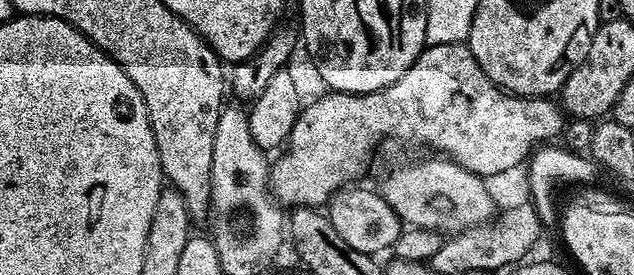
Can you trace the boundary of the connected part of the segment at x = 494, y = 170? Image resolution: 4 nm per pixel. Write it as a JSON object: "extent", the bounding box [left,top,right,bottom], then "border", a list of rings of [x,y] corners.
{"extent":[269,43,565,208],"border":[[[466,43],[455,44],[432,44],[424,47],[423,53],[413,62],[413,66],[409,66],[409,70],[405,70],[405,74],[401,74],[401,78],[397,78],[392,84],[386,84],[383,88],[377,88],[374,92],[341,92],[338,90],[324,91],[324,96],[316,98],[312,104],[304,103],[299,110],[299,117],[293,126],[293,130],[289,134],[285,150],[278,153],[279,156],[270,161],[269,164],[269,183],[271,192],[275,195],[275,199],[283,206],[304,206],[309,208],[319,208],[326,205],[330,201],[331,195],[344,184],[358,181],[359,176],[363,176],[367,172],[367,167],[371,164],[371,159],[375,156],[375,147],[382,142],[386,136],[392,136],[395,140],[408,140],[411,144],[428,144],[429,147],[435,148],[436,153],[442,154],[444,157],[450,158],[465,166],[470,172],[475,172],[478,176],[488,178],[495,174],[501,174],[502,171],[509,171],[510,168],[518,168],[531,156],[533,149],[540,142],[554,141],[564,131],[565,113],[558,103],[554,104],[551,98],[528,98],[525,96],[517,96],[514,92],[504,92],[494,84],[485,74],[485,70],[481,70],[481,66],[477,62],[477,58],[473,58],[473,54],[468,50]]]}

